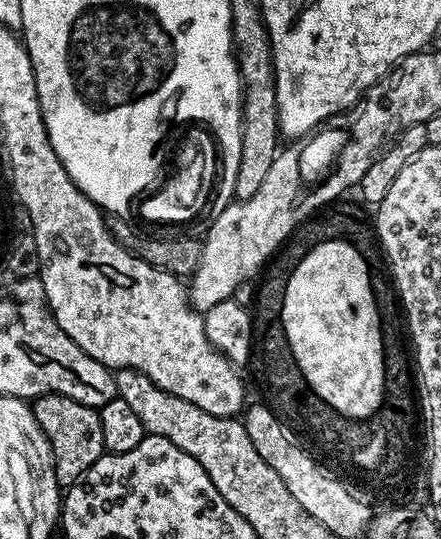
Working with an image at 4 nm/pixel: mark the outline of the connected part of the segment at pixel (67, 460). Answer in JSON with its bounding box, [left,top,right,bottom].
[32,393,104,486]

